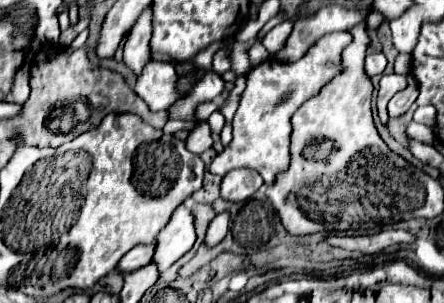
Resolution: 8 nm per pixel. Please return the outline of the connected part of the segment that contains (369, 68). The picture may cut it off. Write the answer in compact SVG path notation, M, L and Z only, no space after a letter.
M371 53L371 55L365 57L365 71L367 71L369 77L381 75L385 65L387 65L387 59L385 59L383 53Z

